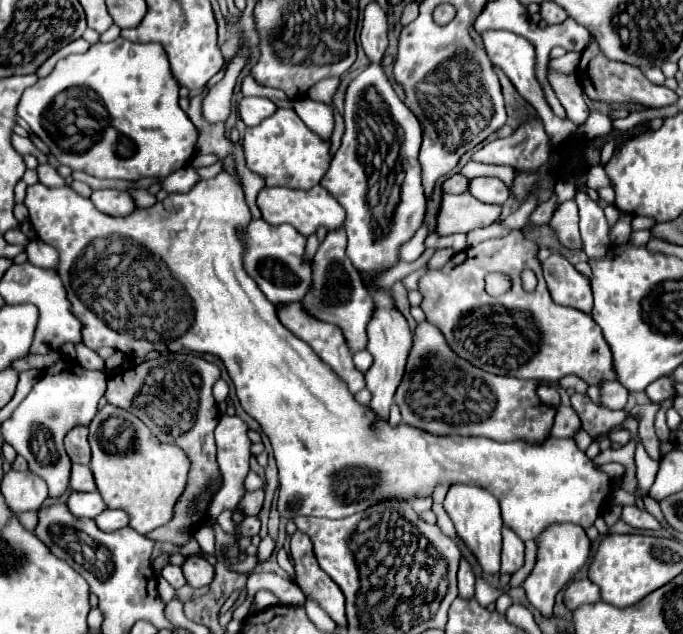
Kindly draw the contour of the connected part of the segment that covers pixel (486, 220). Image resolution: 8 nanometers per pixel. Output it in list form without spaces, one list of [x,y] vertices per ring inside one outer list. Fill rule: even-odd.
[[[444,194],[442,208],[438,214],[438,234],[470,232],[474,228],[484,228],[500,220],[502,206],[484,204],[472,194]]]

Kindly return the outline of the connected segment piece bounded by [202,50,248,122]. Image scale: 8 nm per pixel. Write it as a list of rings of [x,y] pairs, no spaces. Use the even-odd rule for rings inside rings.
[[[242,50],[234,62],[230,64],[230,68],[226,70],[224,78],[212,88],[208,90],[208,94],[204,96],[204,102],[202,102],[202,114],[208,122],[220,122],[220,120],[226,120],[230,116],[230,98],[232,98],[232,90],[234,90],[234,84],[236,84],[236,78],[240,74],[240,70],[244,68],[246,64],[246,50]]]

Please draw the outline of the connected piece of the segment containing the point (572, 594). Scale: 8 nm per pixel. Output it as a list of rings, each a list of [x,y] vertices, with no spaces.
[[[588,578],[584,580],[574,580],[566,592],[564,592],[564,604],[568,610],[576,610],[584,604],[594,604],[594,602],[600,602],[600,588],[590,582]]]

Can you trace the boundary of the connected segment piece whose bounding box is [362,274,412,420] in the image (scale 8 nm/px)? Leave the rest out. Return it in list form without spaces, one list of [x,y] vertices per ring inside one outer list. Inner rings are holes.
[[[364,274],[362,278],[364,278],[364,284],[370,290],[370,294],[374,298],[374,304],[376,304],[374,318],[368,324],[368,348],[366,348],[374,356],[374,364],[366,372],[366,388],[372,392],[372,400],[370,400],[368,408],[376,414],[376,420],[388,420],[392,398],[394,398],[394,392],[396,392],[396,388],[398,388],[398,384],[404,376],[406,358],[408,358],[408,352],[412,348],[412,332],[408,328],[406,318],[396,310],[390,292],[374,292],[368,286],[370,276]]]

